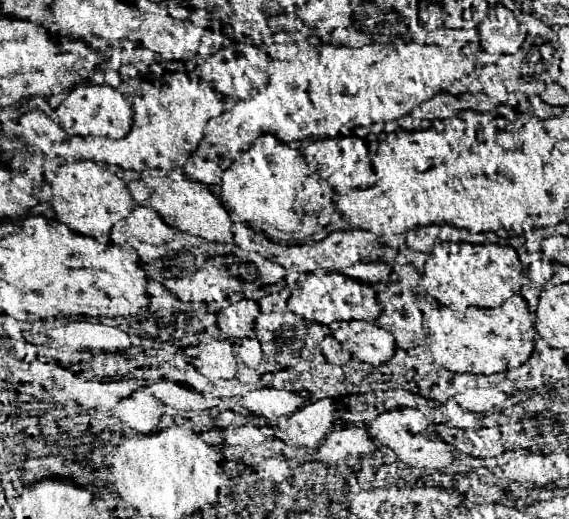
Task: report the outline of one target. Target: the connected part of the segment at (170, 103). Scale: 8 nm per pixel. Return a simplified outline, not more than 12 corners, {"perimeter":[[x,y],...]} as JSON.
{"perimeter":[[156,62],[128,96],[120,140],[70,136],[36,108],[22,136],[48,158],[168,172],[192,158],[226,98]]}

